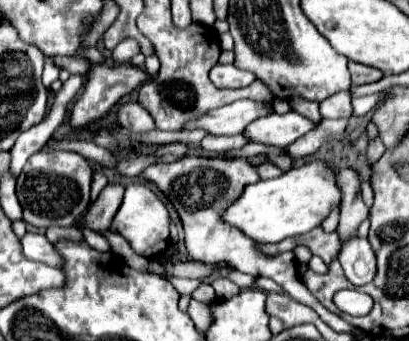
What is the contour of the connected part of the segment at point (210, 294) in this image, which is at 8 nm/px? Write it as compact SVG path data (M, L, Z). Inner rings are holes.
M202 283L193 293L192 298L200 302L209 302L215 298L215 291L210 284Z

